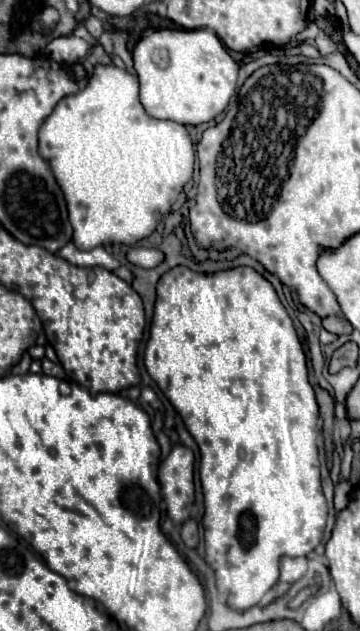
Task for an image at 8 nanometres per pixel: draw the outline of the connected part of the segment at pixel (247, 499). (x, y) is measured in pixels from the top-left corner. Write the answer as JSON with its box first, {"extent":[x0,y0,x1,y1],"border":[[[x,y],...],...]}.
{"extent":[144,266,326,610],"border":[[[176,266],[168,270],[156,286],[156,306],[154,306],[154,318],[150,324],[150,340],[144,354],[144,364],[150,374],[150,378],[158,384],[158,388],[164,392],[164,396],[172,402],[172,406],[182,416],[188,432],[196,440],[200,448],[200,482],[204,492],[204,540],[206,540],[206,560],[216,572],[216,586],[220,596],[226,600],[228,606],[246,610],[256,606],[262,596],[276,584],[278,580],[278,560],[286,556],[306,556],[312,552],[320,540],[326,526],[326,500],[320,492],[320,462],[318,462],[318,448],[316,438],[320,434],[318,428],[318,404],[314,398],[314,388],[308,380],[308,366],[306,356],[302,350],[302,344],[298,340],[296,328],[292,318],[288,316],[286,308],[282,306],[274,286],[254,268],[250,266],[238,266],[230,270],[218,270],[214,274],[200,274],[190,270],[188,266]]]}

